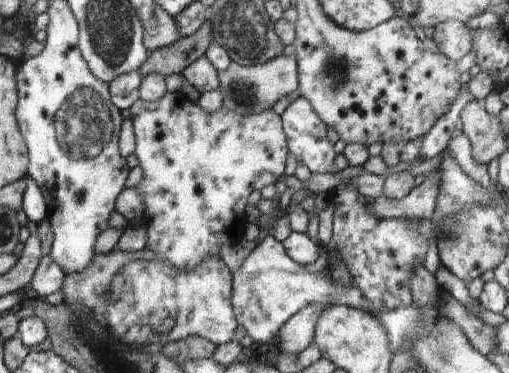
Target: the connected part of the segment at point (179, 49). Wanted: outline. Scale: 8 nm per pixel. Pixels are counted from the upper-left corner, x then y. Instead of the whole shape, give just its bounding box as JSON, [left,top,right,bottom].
[139,20,212,74]

